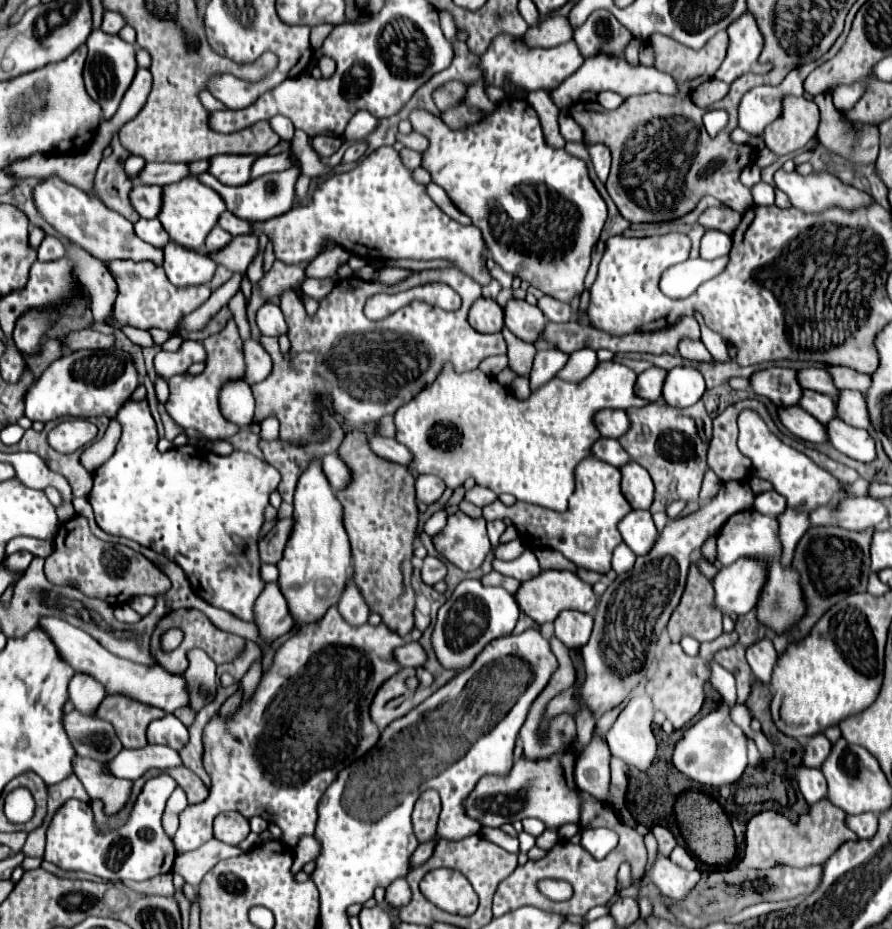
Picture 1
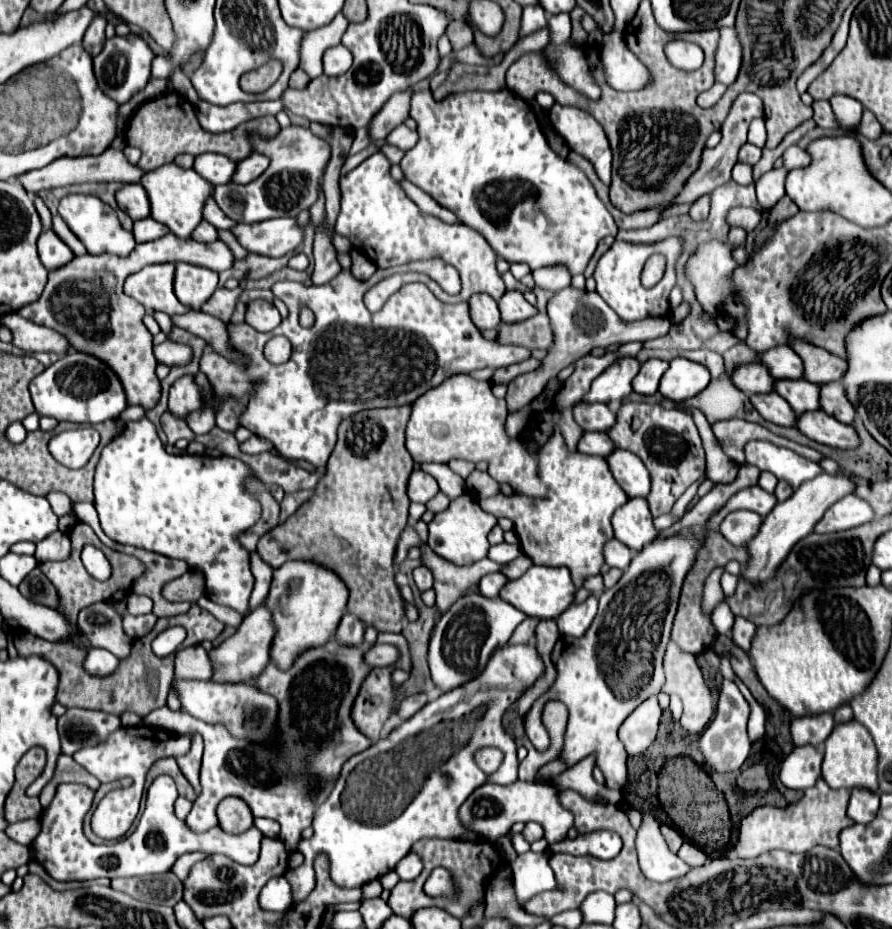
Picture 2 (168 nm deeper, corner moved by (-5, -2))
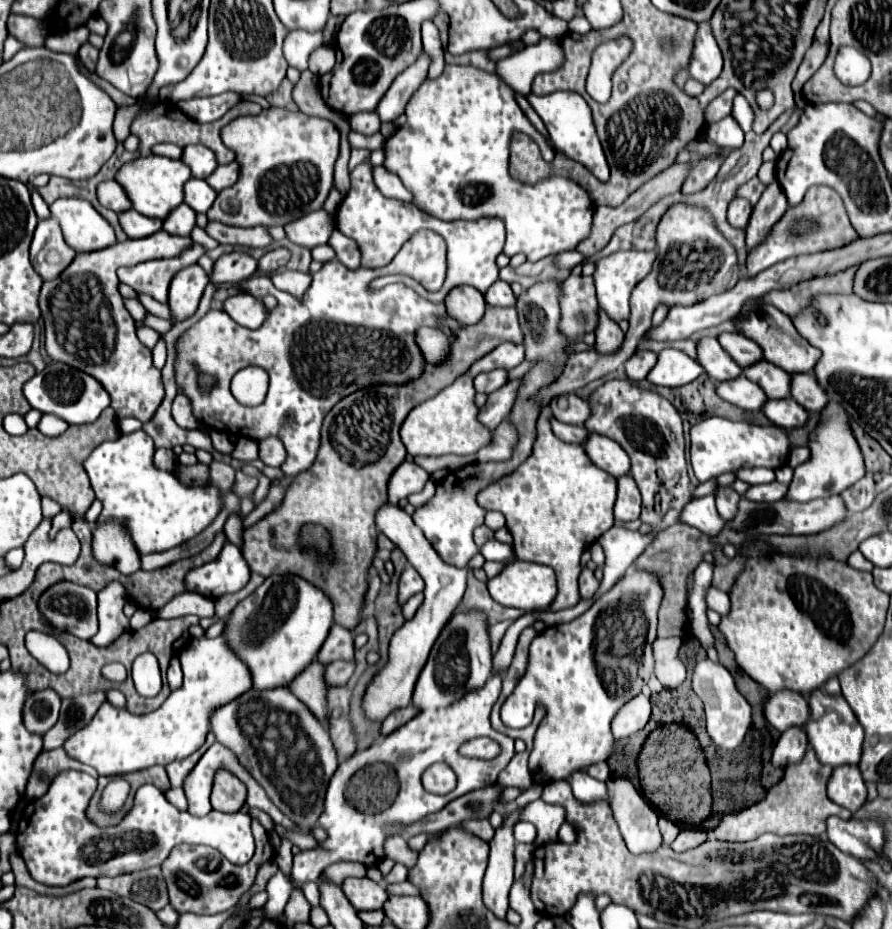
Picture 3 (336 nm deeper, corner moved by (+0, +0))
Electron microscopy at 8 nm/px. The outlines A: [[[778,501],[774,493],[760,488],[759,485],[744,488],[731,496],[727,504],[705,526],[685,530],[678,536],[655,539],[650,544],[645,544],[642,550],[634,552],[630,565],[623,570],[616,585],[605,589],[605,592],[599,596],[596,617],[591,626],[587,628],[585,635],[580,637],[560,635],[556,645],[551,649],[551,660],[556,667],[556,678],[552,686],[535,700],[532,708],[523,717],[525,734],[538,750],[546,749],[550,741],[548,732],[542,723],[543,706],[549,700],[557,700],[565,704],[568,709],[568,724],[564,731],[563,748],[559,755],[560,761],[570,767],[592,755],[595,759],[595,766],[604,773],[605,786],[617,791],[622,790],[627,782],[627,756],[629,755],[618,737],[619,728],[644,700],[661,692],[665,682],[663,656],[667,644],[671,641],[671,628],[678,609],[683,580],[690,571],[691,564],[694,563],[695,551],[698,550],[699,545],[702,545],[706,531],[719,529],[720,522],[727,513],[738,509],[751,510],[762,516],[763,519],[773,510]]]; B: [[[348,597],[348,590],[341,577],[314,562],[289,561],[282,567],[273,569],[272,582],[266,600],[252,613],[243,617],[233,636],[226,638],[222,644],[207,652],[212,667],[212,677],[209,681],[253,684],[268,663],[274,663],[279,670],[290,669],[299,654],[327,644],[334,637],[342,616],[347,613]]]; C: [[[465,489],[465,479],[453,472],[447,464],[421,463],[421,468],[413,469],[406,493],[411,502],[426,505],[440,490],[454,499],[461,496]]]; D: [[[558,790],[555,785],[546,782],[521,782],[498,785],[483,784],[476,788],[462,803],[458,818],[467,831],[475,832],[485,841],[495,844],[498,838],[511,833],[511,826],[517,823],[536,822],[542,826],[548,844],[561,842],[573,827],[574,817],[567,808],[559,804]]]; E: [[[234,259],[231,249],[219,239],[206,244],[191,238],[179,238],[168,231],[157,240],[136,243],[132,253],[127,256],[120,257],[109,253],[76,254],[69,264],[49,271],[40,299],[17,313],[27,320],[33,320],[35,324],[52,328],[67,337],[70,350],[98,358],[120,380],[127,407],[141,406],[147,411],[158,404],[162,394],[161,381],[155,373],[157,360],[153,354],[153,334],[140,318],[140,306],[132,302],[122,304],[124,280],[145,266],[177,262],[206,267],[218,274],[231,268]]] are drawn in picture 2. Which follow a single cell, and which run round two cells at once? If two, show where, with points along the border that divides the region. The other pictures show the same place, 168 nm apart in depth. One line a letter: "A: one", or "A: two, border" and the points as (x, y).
A: one
B: two, border (263, 603), (270, 613), (274, 629), (269, 644), (271, 662)
C: two, border (420, 468), (432, 476), (440, 489)
D: one
E: one

